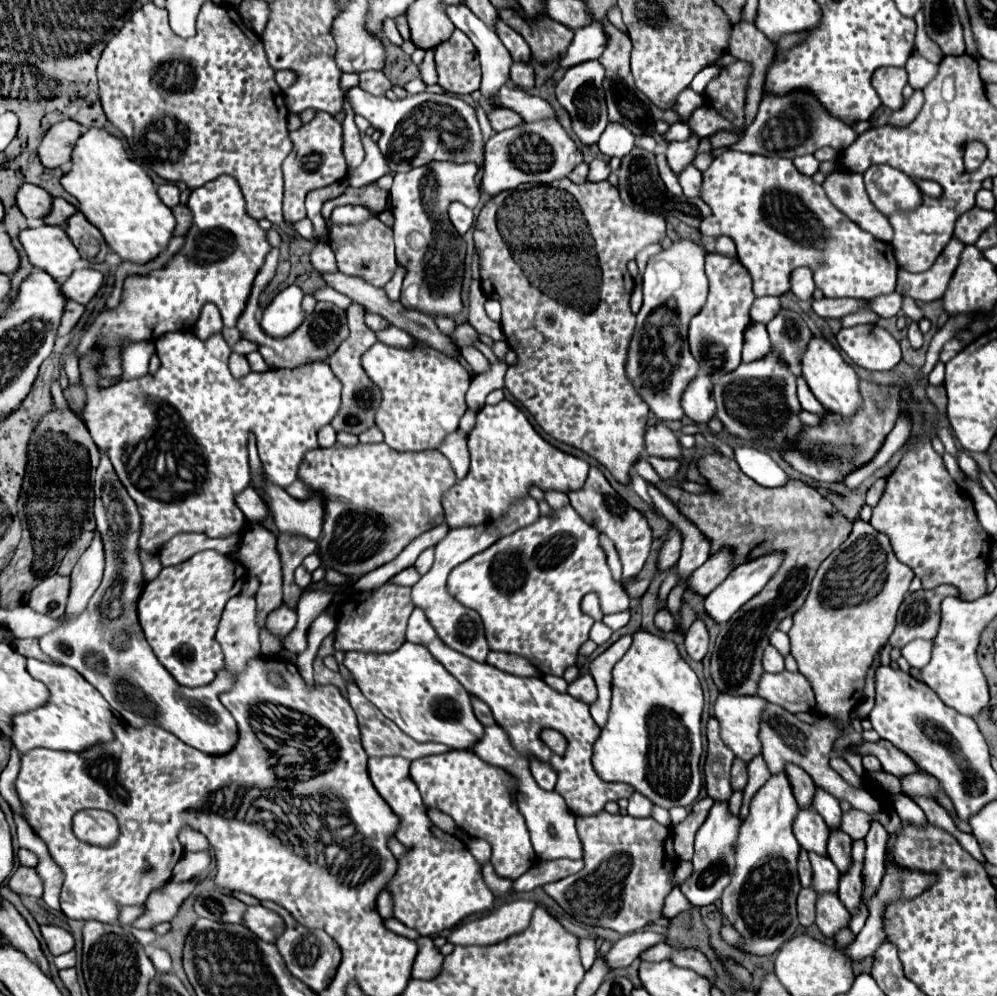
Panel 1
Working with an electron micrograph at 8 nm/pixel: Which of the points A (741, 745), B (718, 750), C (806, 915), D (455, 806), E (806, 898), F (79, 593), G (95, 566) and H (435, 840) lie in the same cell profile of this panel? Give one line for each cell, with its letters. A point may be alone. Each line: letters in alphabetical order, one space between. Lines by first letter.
A
B
C E
D
F G
H

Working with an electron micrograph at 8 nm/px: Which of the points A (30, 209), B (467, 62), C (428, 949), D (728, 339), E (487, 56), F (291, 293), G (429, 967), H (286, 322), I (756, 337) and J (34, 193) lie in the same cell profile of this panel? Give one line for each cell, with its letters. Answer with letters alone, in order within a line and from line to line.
A J
B
C G
D
E
F H
I

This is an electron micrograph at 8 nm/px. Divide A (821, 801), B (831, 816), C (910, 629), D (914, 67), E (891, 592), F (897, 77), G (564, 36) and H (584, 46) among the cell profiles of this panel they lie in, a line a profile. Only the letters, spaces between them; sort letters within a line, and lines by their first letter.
A B
C
D
E
F
G
H

